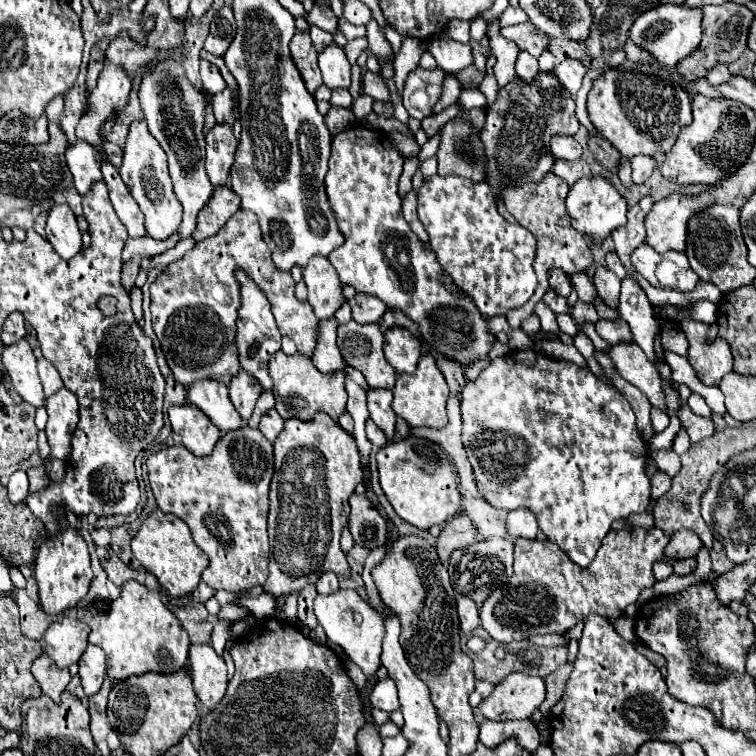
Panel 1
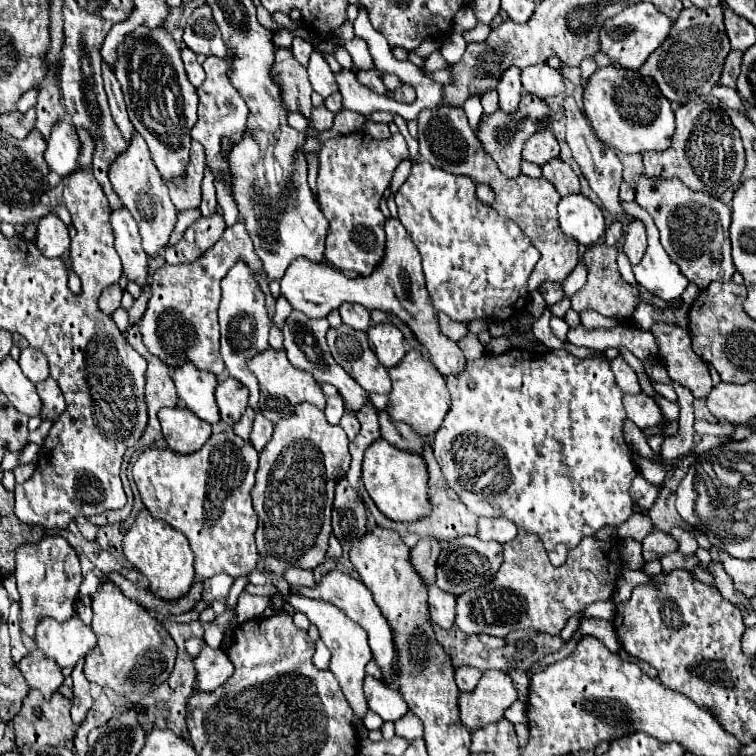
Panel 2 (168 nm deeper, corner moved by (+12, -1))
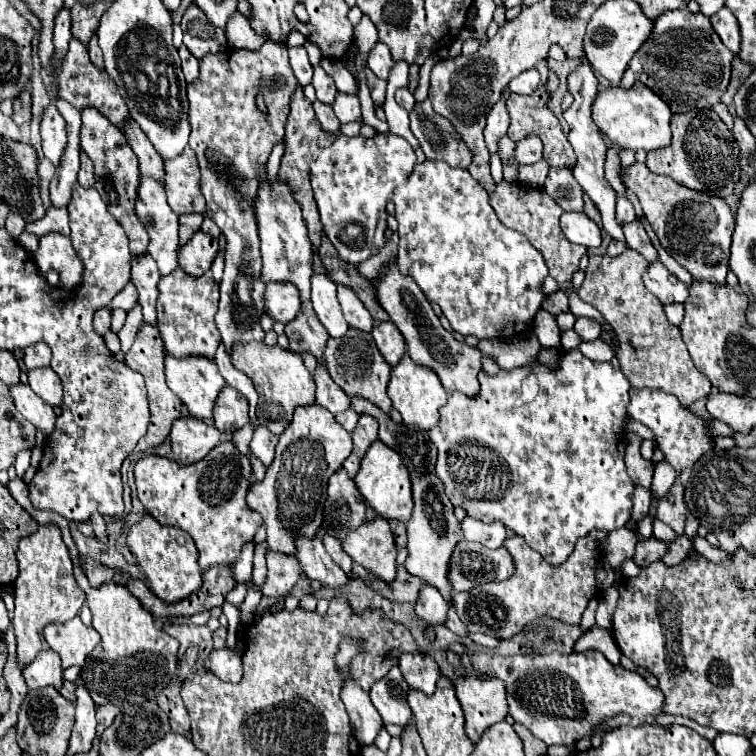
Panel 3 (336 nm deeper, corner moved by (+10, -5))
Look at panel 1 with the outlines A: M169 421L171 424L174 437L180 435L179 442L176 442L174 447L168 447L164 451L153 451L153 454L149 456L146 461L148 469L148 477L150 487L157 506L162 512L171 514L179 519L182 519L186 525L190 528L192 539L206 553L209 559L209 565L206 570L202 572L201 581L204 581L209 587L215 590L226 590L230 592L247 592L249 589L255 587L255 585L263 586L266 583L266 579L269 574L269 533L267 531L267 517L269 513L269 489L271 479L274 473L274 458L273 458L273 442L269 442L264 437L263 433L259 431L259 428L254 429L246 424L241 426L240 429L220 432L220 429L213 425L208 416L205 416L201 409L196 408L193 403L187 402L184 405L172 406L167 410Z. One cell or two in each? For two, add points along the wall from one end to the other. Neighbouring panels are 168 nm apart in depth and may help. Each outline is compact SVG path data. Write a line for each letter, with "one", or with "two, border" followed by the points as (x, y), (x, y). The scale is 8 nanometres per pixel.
A: two, border (222, 433), (211, 451), (205, 455), (198, 456), (179, 443)

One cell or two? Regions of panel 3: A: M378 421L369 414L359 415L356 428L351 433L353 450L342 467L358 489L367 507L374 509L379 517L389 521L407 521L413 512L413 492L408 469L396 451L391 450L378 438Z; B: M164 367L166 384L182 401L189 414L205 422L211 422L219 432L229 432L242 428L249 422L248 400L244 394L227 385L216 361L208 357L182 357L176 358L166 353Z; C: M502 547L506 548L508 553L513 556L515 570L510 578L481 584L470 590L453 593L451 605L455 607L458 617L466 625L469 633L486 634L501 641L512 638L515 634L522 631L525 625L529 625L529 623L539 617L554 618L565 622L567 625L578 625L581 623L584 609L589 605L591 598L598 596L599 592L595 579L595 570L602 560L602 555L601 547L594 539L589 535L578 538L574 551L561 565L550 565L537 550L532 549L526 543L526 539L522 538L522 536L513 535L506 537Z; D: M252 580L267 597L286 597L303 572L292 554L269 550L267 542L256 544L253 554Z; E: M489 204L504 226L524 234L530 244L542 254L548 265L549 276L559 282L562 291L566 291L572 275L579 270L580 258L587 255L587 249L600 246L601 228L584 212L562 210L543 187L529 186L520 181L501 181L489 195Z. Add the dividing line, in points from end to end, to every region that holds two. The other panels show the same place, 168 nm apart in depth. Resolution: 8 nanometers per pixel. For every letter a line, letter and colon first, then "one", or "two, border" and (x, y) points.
A: two, border (378, 440), (376, 439), (361, 457), (359, 468), (353, 479)
B: two, border (226, 385), (219, 391), (214, 402), (211, 422)
C: one
D: two, border (268, 548), (264, 554), (267, 572), (261, 586)
E: two, border (565, 211), (558, 221), (561, 232), (569, 241), (579, 243), (587, 248)

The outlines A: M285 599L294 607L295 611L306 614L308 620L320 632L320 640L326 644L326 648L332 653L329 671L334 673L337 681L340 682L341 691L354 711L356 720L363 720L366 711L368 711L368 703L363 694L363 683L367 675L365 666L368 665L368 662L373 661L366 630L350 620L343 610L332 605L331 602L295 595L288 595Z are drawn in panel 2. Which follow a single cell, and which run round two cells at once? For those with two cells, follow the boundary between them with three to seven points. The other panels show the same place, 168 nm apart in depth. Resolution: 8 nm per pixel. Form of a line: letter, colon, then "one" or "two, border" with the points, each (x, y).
A: one

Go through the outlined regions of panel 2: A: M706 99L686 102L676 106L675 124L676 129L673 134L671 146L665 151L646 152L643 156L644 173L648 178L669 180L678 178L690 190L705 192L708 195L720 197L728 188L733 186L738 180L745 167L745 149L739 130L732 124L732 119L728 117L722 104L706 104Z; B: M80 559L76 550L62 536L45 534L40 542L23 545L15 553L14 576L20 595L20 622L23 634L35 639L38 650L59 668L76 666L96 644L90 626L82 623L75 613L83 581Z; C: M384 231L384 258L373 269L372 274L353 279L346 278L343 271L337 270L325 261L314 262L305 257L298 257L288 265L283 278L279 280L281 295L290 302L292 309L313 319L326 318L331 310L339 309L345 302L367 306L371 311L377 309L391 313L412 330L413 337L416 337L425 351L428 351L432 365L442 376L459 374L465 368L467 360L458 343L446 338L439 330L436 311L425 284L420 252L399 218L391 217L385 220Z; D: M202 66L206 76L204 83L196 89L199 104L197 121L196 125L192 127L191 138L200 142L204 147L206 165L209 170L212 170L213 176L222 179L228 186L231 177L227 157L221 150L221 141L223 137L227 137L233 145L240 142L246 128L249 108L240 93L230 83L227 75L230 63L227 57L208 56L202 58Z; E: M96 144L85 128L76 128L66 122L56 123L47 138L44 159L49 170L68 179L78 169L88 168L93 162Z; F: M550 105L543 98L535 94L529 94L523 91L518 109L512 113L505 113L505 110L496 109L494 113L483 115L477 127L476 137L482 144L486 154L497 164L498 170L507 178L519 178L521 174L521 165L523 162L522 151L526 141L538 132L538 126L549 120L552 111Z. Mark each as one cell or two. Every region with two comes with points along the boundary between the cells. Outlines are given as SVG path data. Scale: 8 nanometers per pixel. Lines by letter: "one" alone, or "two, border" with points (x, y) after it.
A: one
B: two, border (75, 615), (63, 621), (51, 616), (44, 617), (34, 630), (35, 638)
C: one
D: one
E: two, border (77, 128), (76, 132), (80, 142), (79, 168)
F: one

